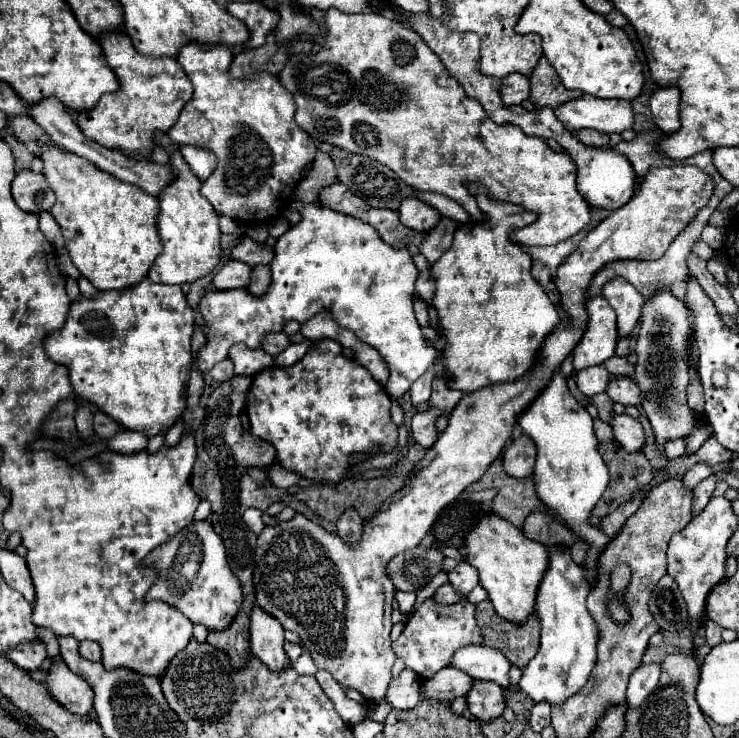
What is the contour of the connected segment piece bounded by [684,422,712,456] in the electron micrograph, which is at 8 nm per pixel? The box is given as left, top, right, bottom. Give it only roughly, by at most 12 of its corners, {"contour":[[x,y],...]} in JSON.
{"contour":[[698,424],[684,438],[686,454],[694,454],[712,434],[710,424]]}

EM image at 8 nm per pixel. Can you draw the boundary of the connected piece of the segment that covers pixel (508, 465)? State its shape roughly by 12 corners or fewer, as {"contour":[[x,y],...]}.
{"contour":[[522,434],[502,454],[512,478],[532,476],[536,446]]}

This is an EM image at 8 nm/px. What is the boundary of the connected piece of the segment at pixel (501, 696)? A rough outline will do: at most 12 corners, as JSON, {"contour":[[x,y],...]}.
{"contour":[[474,680],[468,710],[492,722],[506,710],[506,692],[496,682]]}

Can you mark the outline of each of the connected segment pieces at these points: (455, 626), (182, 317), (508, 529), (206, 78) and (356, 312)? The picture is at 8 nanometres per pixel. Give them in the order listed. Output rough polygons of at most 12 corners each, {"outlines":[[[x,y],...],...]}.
{"outlines":[[[426,598],[392,642],[422,680],[482,644],[476,606]],[[144,278],[44,340],[122,428],[186,410],[194,310]],[[500,516],[468,534],[478,570],[498,616],[534,614],[548,570],[546,546]],[[188,44],[168,136],[216,154],[216,214],[276,214],[316,156],[278,78]],[[308,204],[272,284],[200,298],[208,372],[330,310],[388,364],[390,398],[436,360],[418,270],[372,226]]]}

